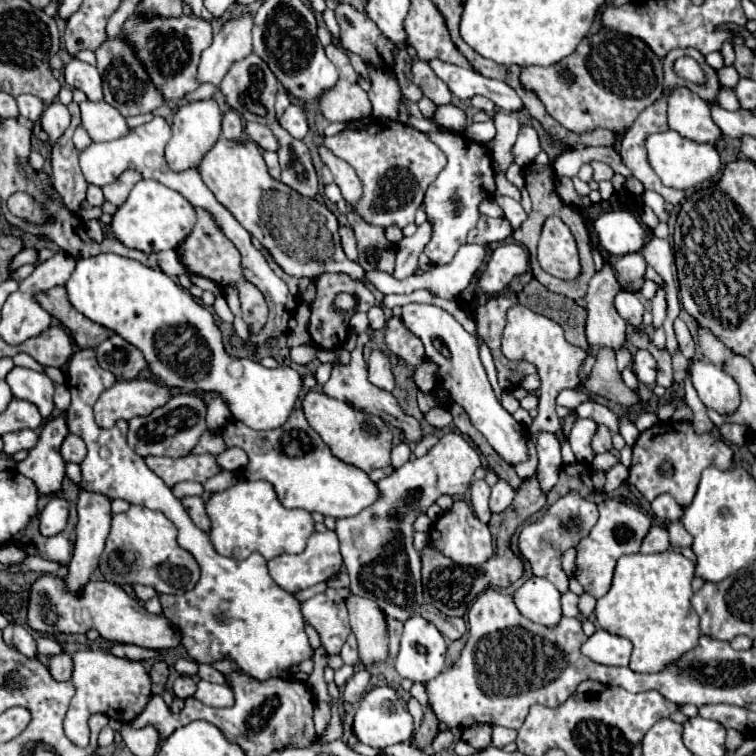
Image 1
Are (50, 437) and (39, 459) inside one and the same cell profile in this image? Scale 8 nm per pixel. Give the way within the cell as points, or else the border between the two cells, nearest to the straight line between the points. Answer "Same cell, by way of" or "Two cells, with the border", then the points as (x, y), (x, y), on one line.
Same cell, by way of (44, 447)

